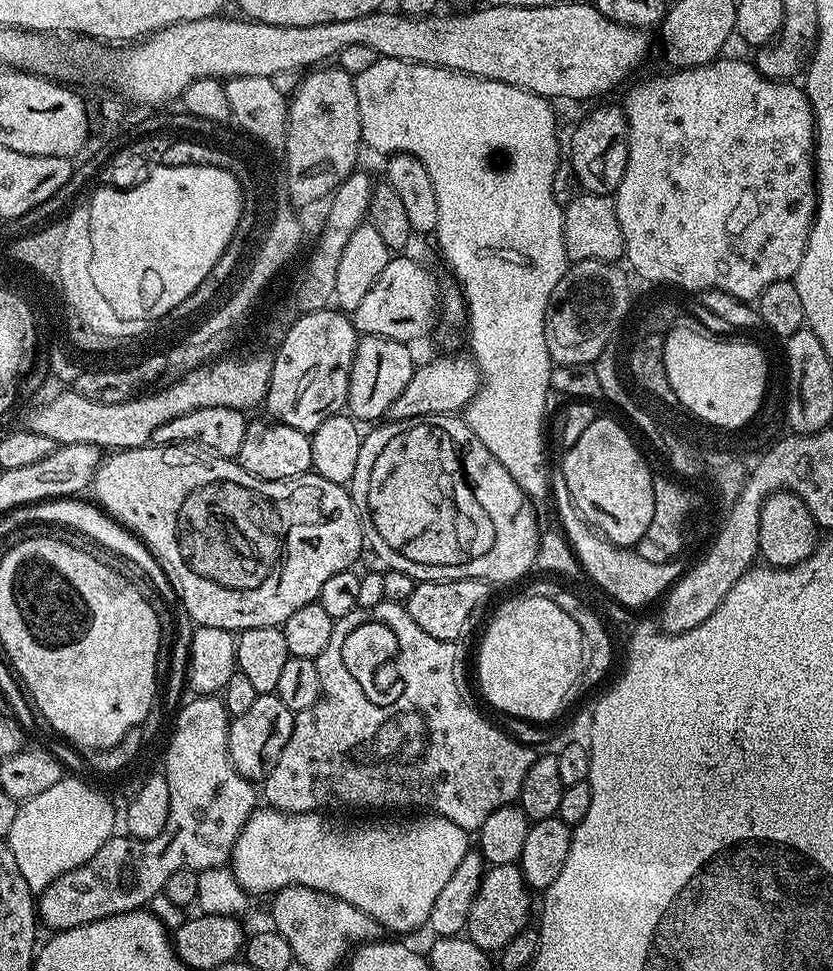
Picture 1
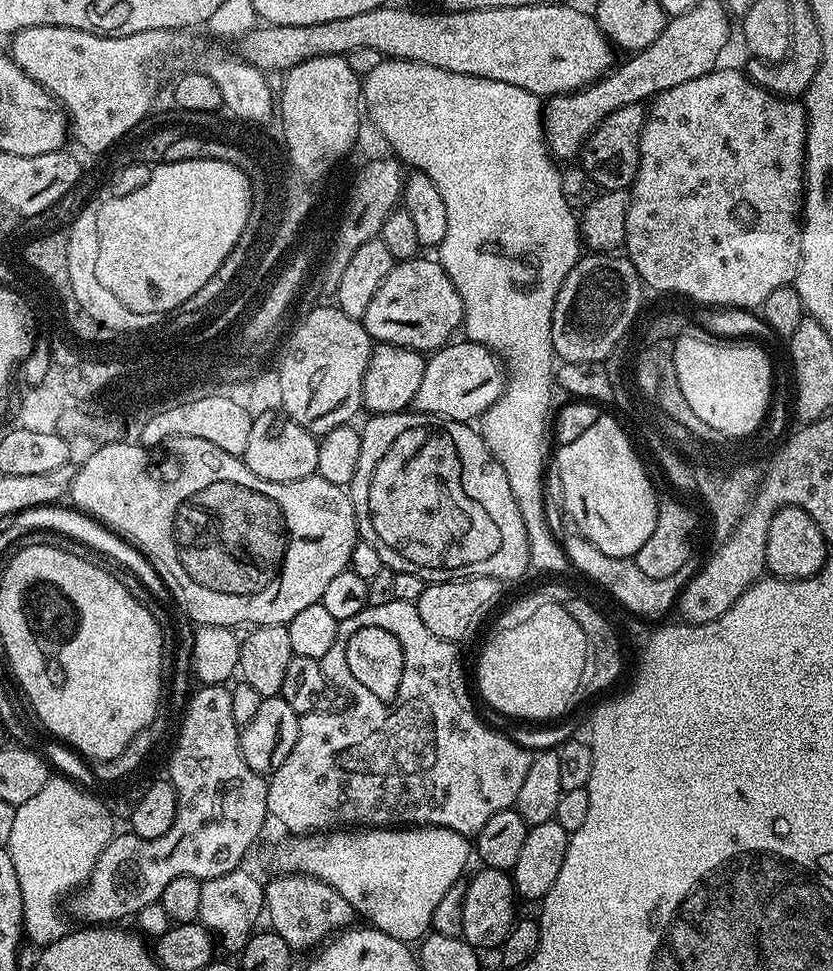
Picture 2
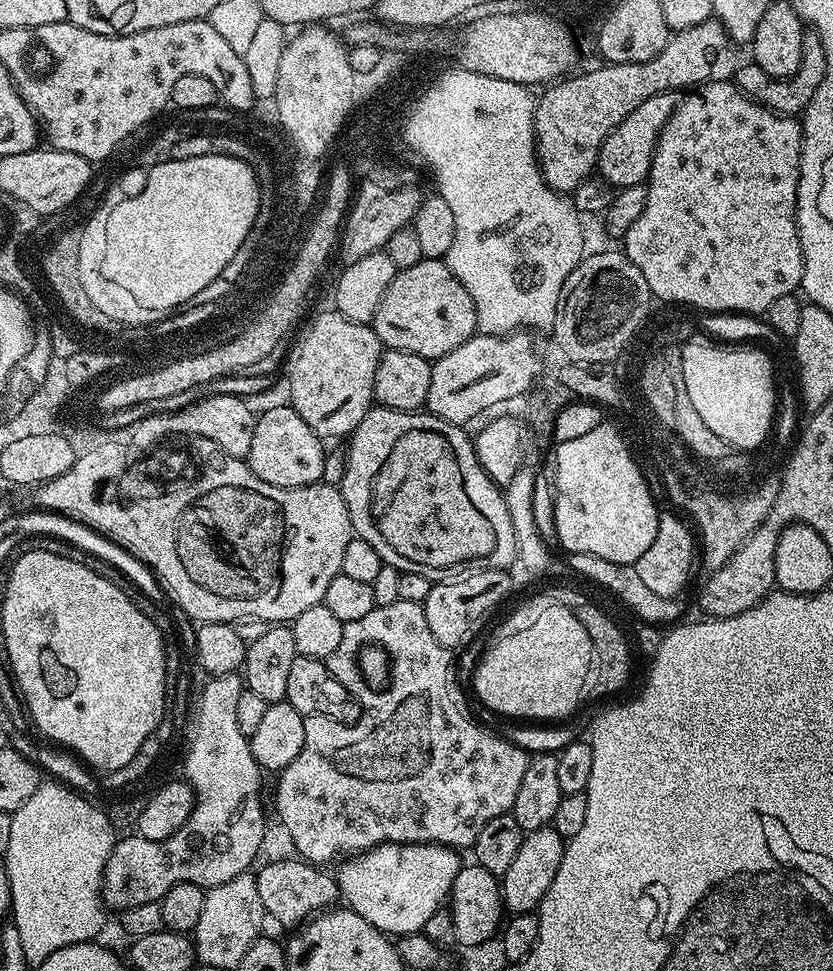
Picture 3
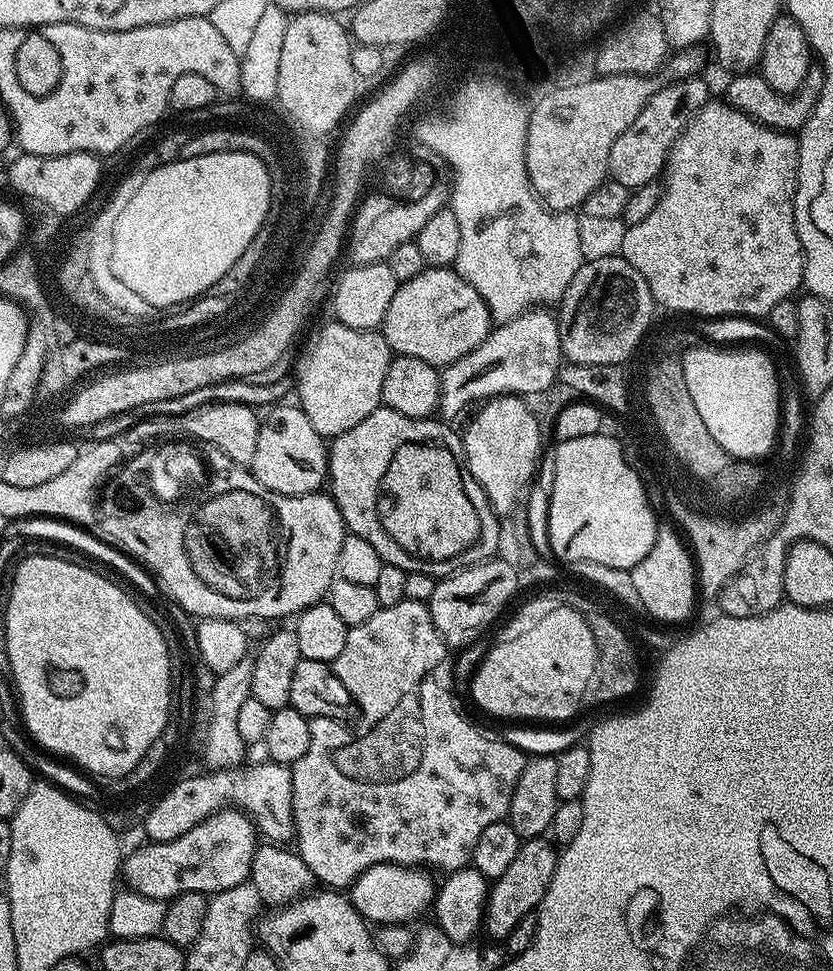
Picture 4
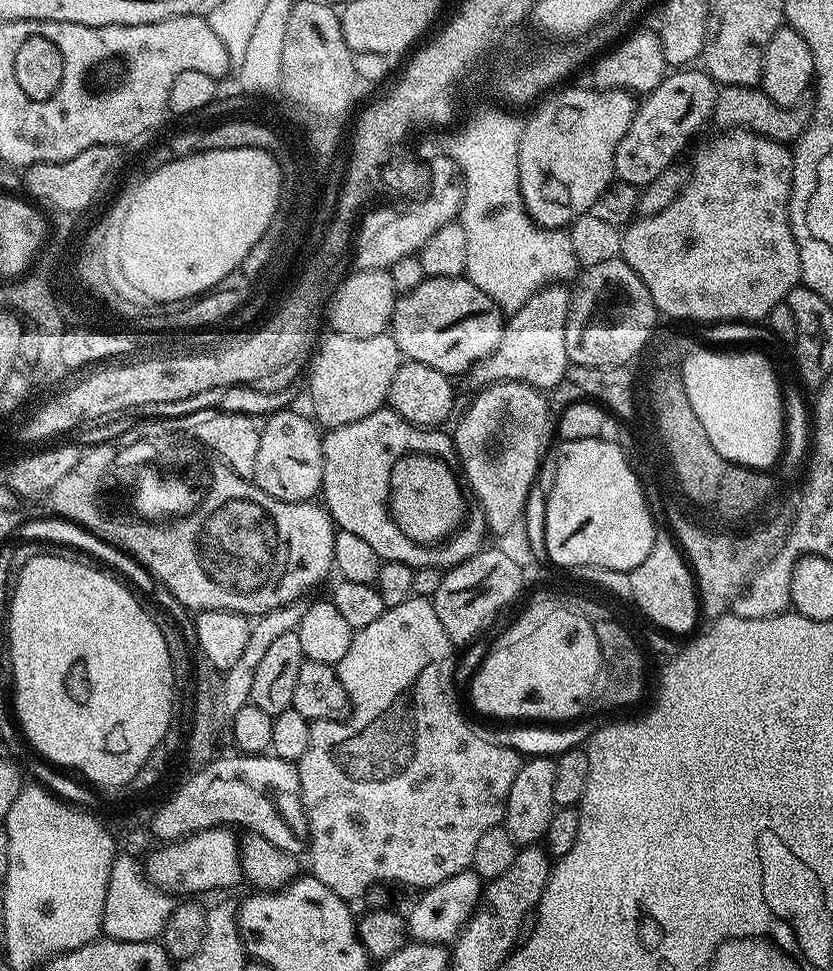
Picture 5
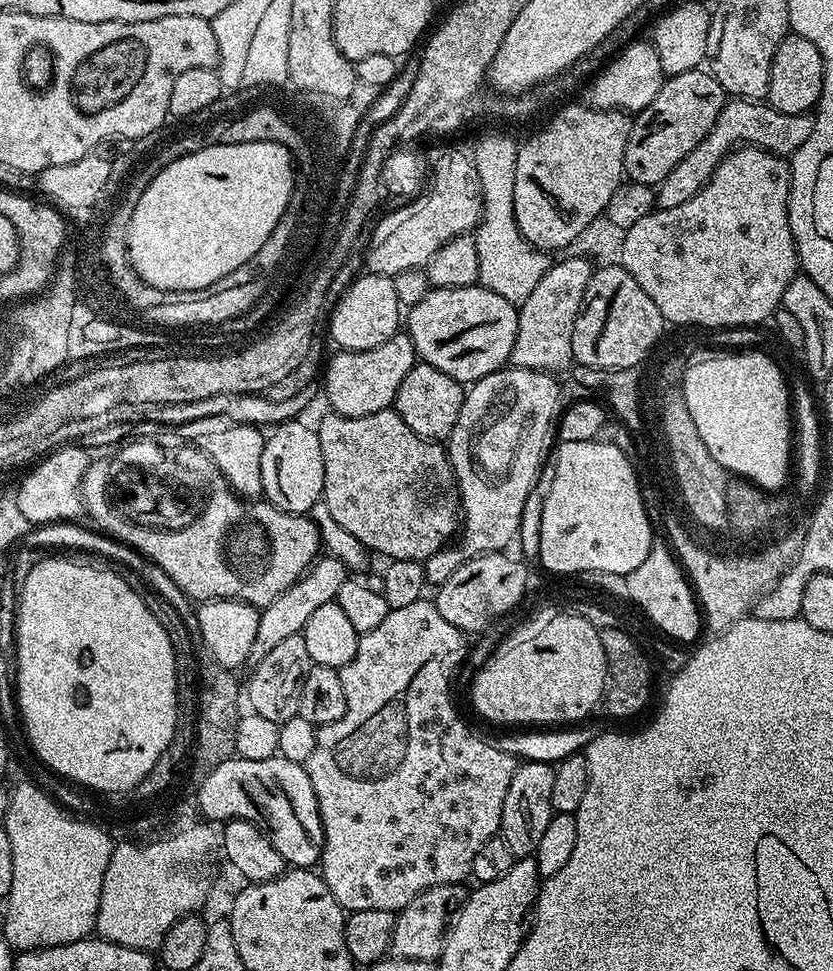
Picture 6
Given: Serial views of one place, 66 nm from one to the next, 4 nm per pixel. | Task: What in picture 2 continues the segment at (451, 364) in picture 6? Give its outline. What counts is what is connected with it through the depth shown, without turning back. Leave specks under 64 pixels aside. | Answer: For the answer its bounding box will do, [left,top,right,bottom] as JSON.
[362,259,464,354]

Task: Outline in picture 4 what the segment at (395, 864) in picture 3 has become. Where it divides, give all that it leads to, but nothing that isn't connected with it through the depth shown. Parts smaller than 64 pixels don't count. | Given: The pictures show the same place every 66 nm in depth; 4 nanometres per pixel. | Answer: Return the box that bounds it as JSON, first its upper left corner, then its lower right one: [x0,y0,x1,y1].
[350,864,437,925]

